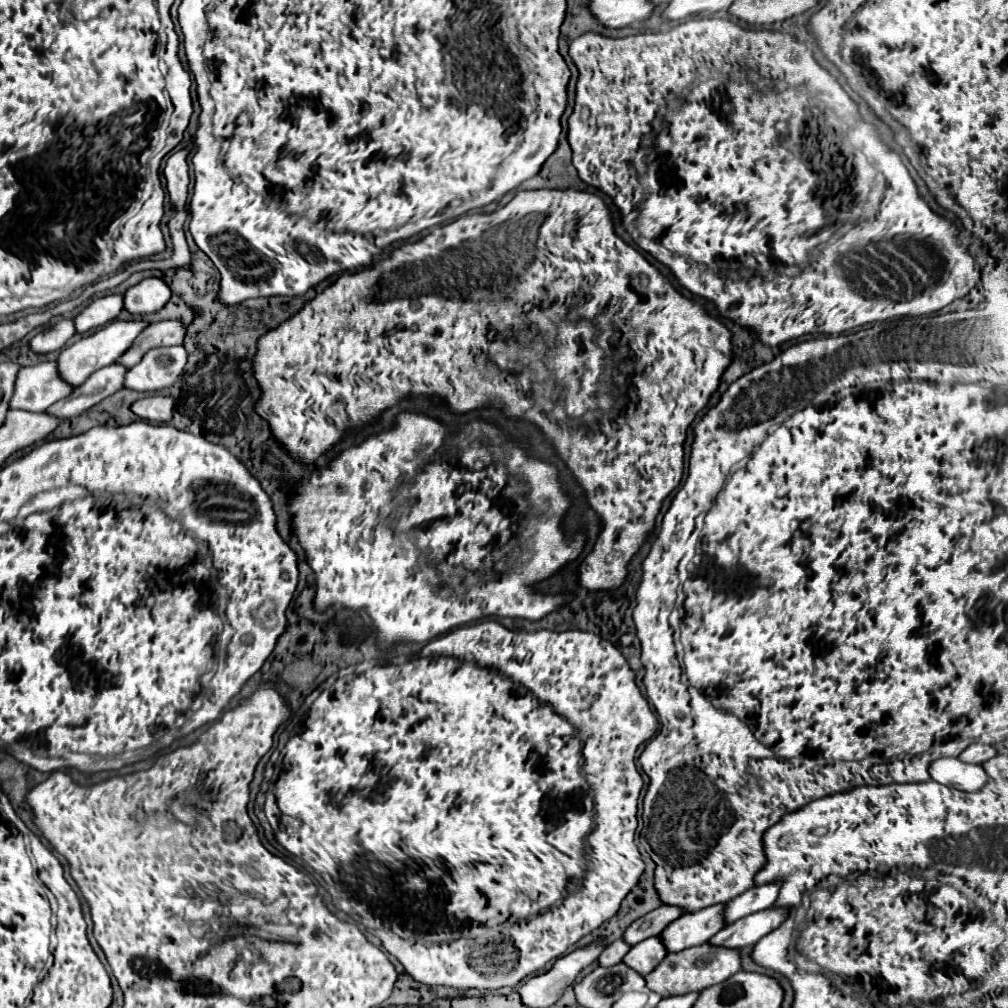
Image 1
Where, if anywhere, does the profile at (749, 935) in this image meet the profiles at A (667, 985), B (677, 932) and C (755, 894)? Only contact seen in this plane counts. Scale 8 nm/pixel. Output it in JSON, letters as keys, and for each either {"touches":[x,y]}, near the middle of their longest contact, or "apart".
{"A":{"touches":[723,946]},"B":{"touches":[716,933]},"C":{"touches":[750,913]}}

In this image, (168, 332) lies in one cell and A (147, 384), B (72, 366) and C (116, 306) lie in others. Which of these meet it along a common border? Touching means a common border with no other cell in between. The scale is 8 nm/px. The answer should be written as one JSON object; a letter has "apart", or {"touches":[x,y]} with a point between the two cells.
{"A":{"touches":[153,348]},"B":{"touches":[133,342]},"C":"apart"}

